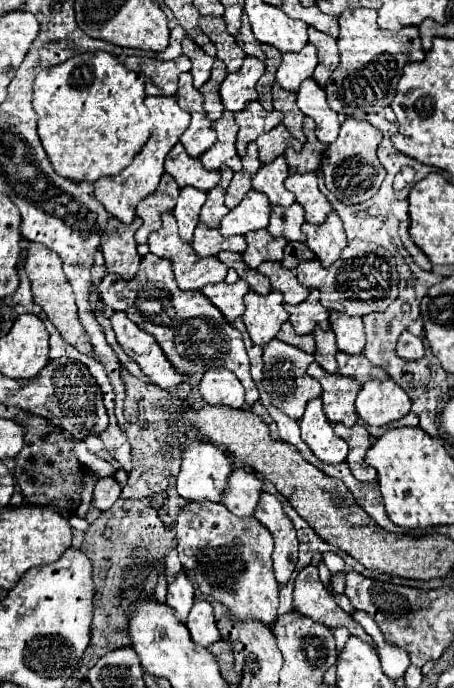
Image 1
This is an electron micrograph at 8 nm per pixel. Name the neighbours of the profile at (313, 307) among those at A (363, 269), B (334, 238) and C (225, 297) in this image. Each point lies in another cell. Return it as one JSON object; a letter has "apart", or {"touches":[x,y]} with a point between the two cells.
{"A":{"touches":[319,298]},"B":"apart","C":"apart"}

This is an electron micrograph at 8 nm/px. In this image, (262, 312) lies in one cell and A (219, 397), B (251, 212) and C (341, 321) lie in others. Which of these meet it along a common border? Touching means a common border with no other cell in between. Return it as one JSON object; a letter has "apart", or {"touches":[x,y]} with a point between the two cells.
{"A":"apart","B":"apart","C":"apart"}

